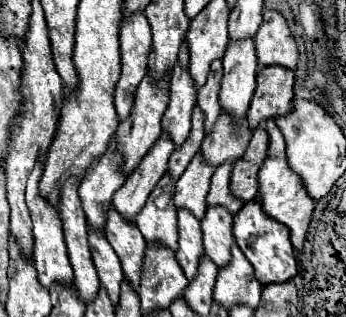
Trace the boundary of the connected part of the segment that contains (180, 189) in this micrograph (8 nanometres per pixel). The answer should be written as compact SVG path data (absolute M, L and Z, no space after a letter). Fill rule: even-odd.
M197 153L193 161L187 165L183 175L175 181L175 193L173 203L177 209L189 209L197 219L205 215L207 203L205 195L209 191L209 179L213 175L215 167L205 165L201 161L201 155Z

